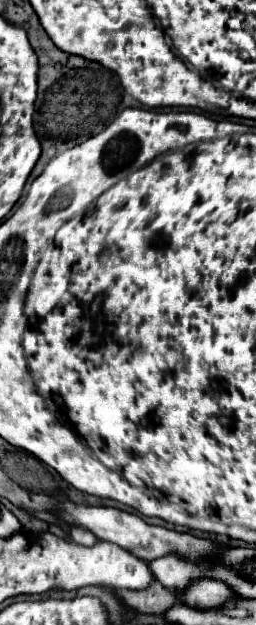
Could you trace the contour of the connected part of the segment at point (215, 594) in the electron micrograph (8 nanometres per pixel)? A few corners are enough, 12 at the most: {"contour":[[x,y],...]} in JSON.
{"contour":[[198,579],[176,599],[196,609],[220,607],[234,597],[220,581]]}

